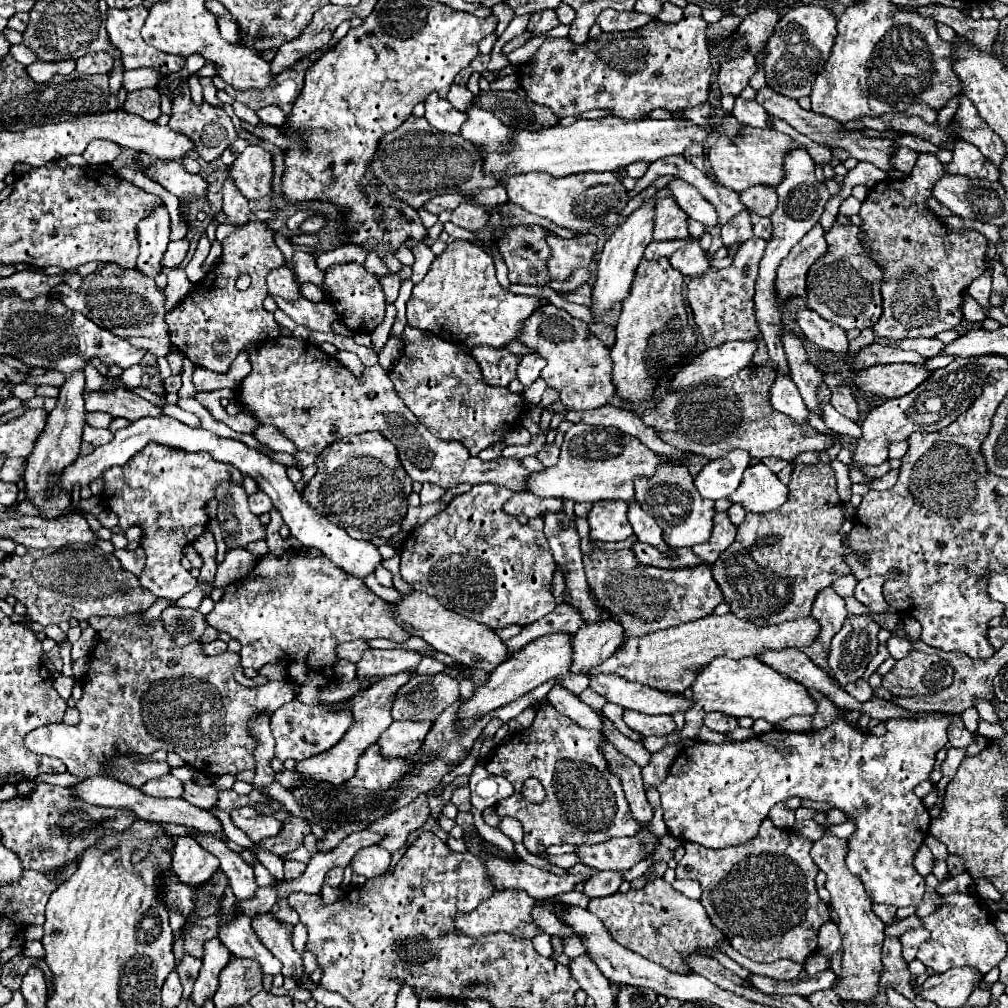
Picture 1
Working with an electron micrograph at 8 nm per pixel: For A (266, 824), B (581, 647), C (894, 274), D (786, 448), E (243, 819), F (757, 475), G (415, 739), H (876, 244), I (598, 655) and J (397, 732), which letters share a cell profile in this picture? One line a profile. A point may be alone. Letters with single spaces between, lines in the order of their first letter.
A E
B I
C H
D
F
G J

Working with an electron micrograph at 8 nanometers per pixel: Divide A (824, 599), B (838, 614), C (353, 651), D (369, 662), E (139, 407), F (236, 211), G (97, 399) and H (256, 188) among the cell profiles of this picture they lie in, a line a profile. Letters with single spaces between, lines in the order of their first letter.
A B
C
D
E G
F
H

